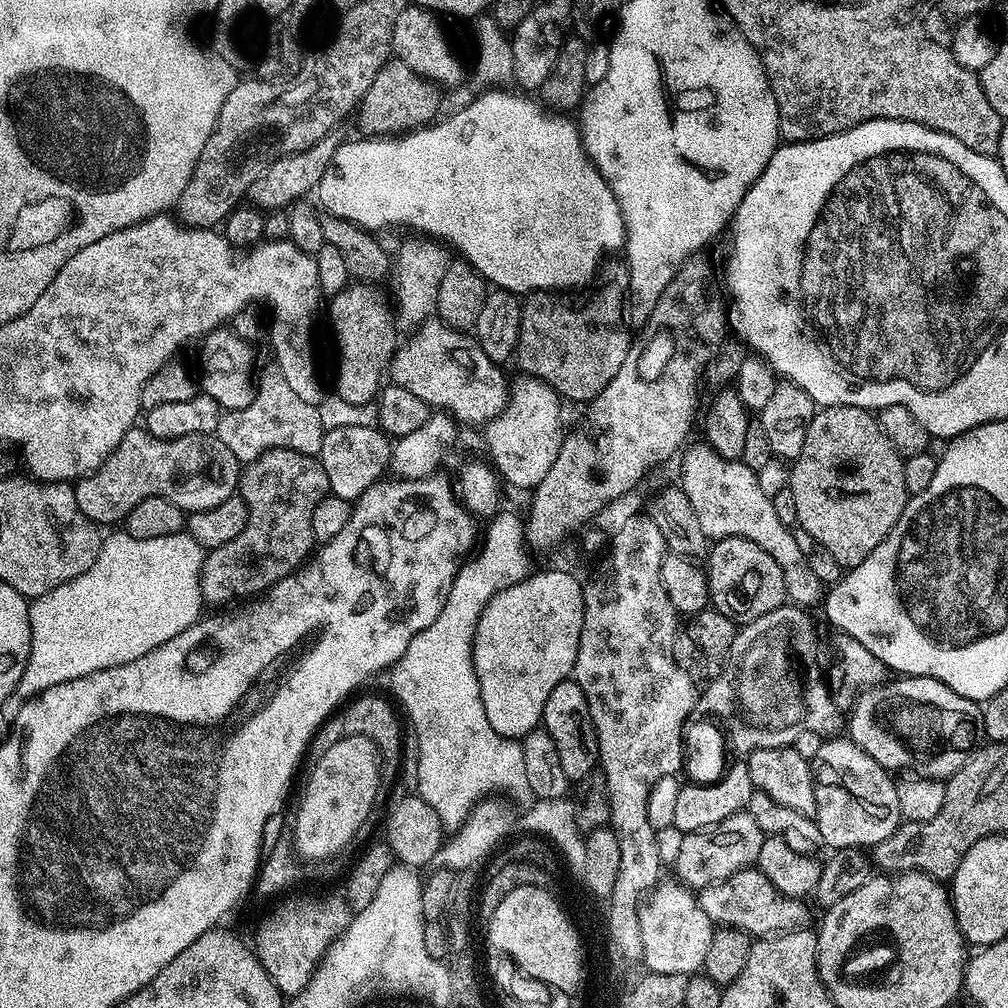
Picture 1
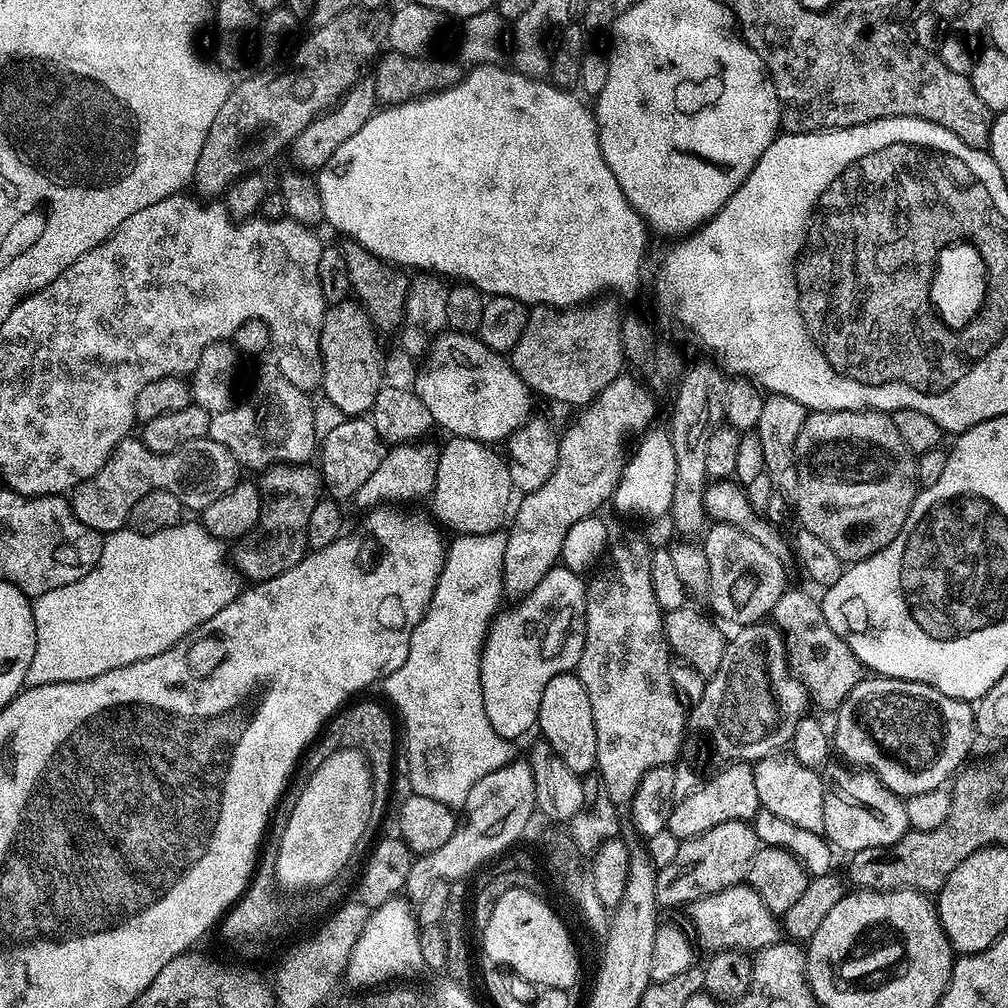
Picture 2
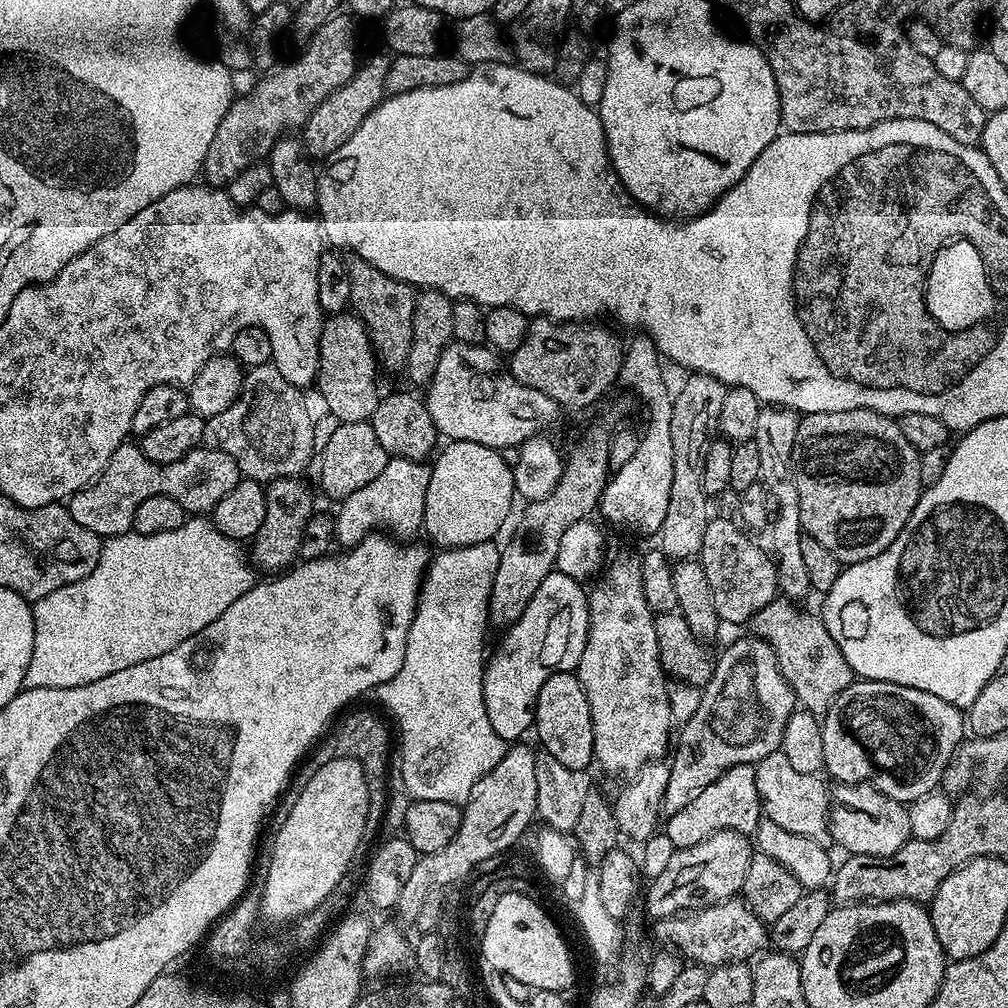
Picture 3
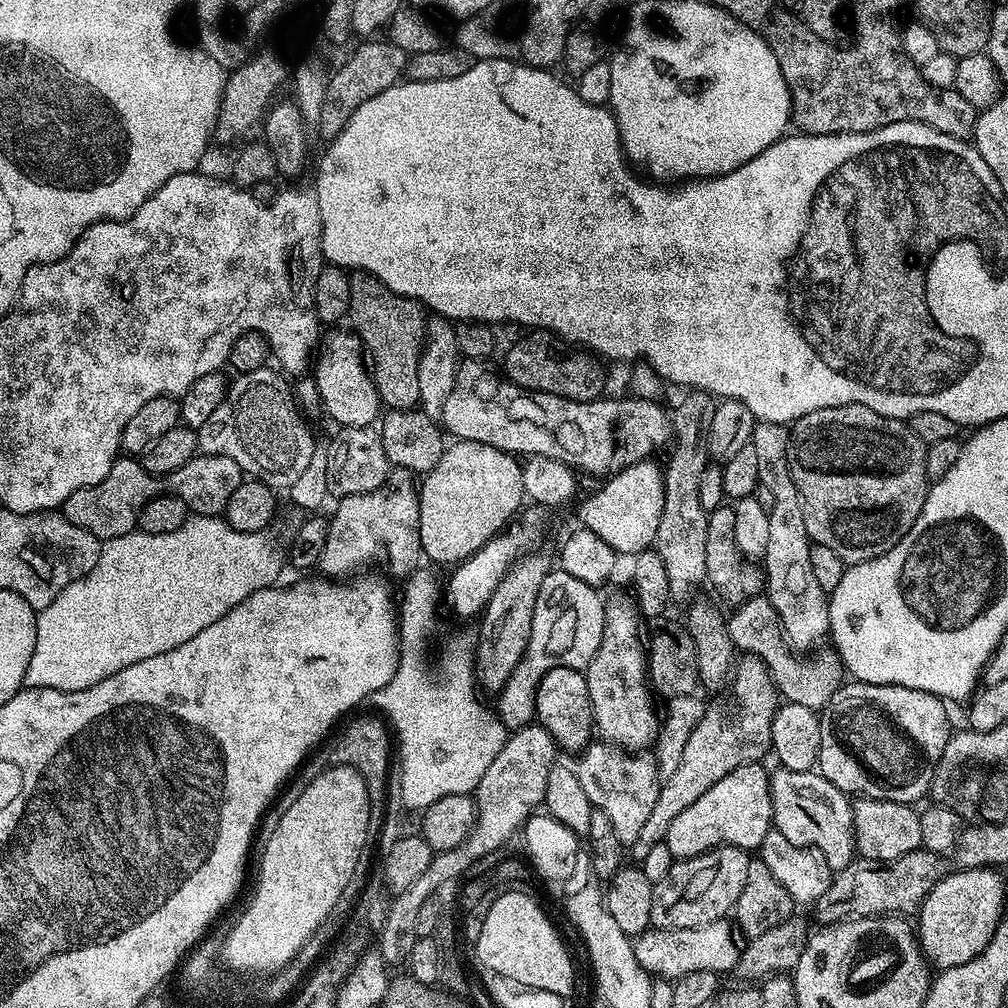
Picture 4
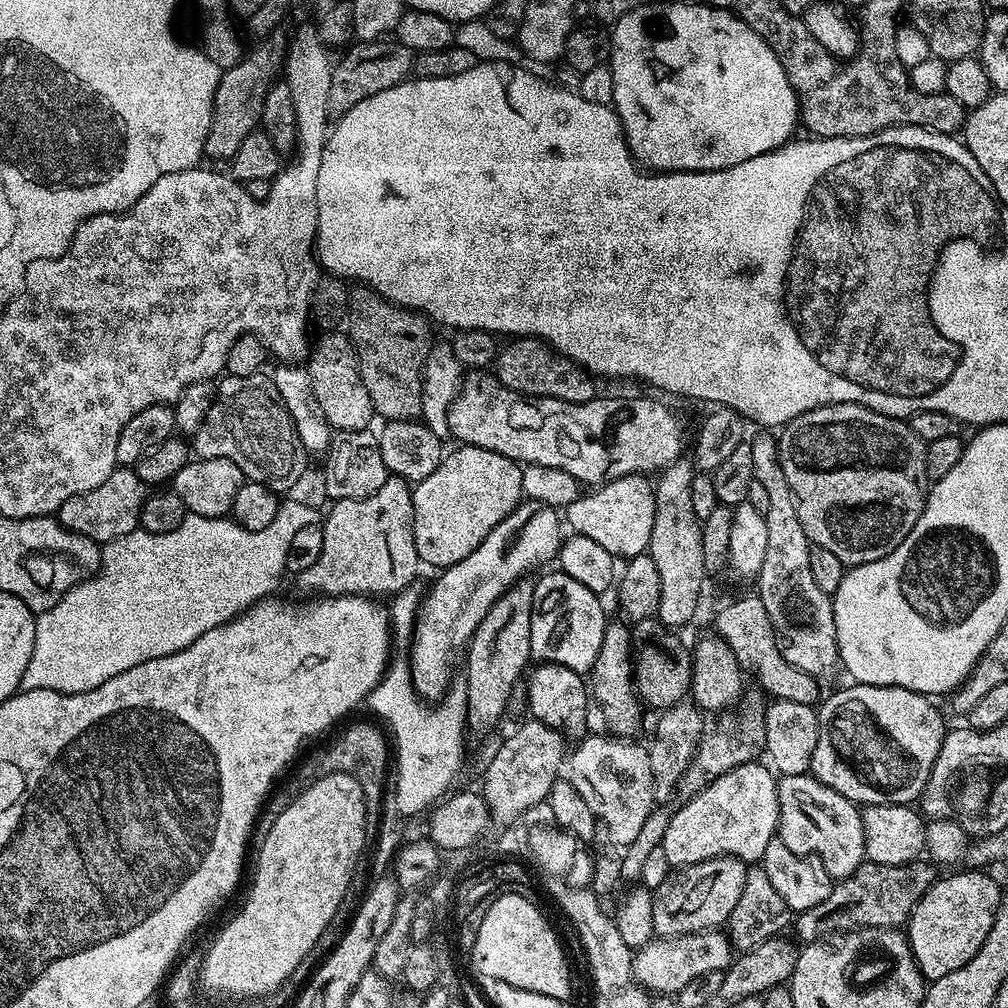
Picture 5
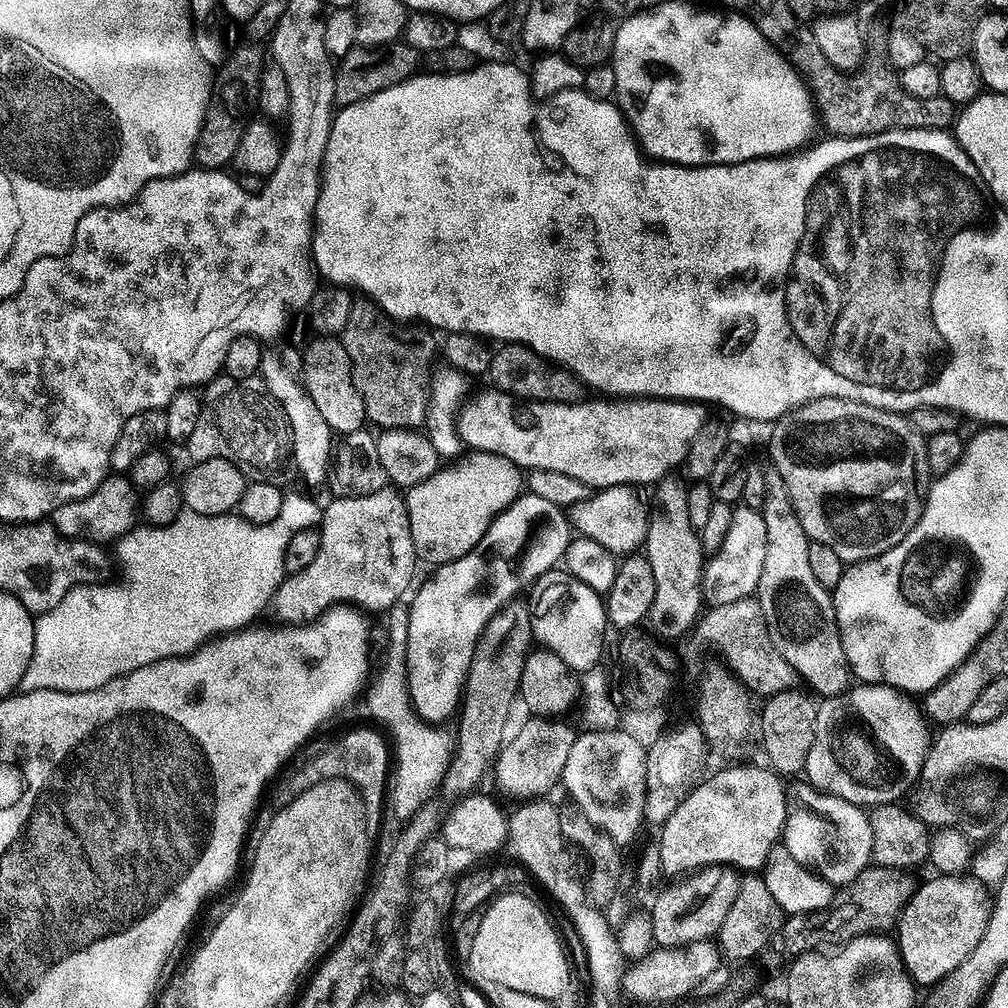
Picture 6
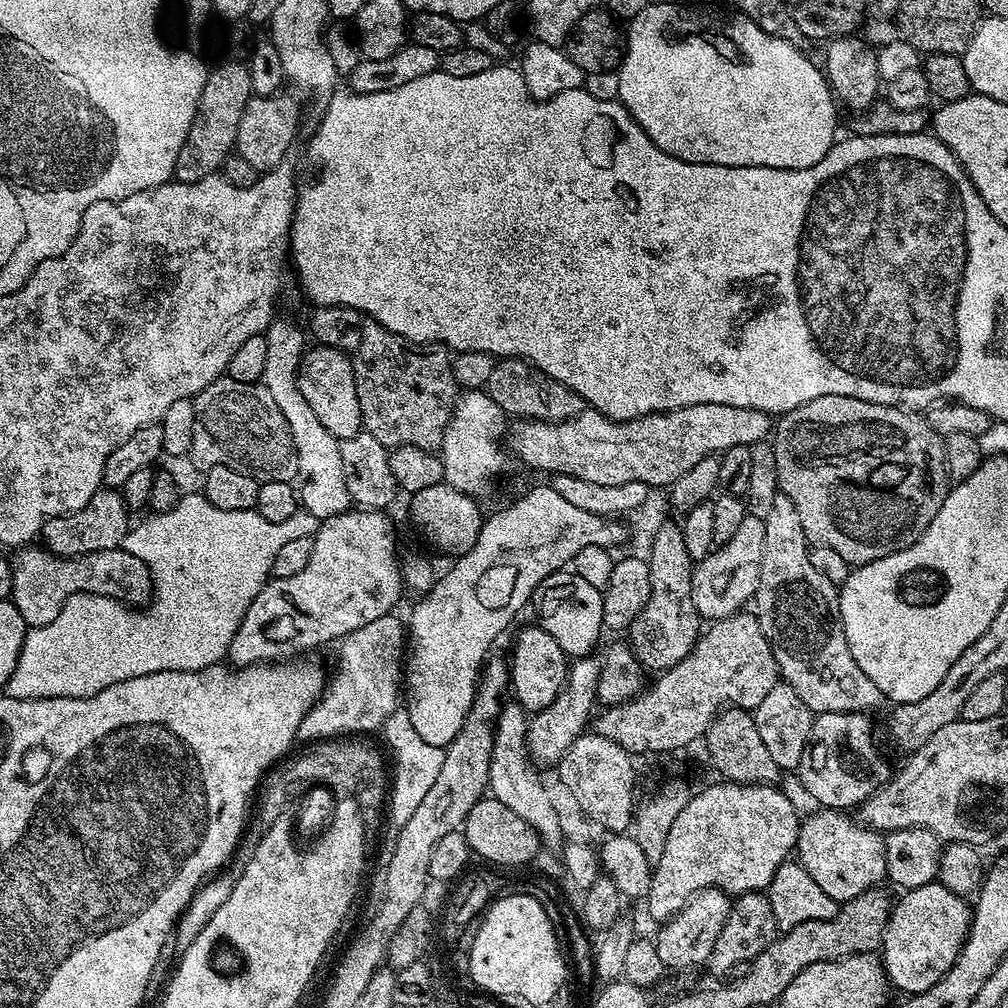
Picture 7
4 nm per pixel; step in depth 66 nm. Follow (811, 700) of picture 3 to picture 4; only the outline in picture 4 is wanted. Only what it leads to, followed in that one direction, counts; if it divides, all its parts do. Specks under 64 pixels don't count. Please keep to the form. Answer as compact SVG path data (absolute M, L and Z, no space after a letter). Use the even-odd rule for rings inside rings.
M761 594L735 609L733 616L727 617L728 633L733 645L741 653L753 654L768 667L777 693L789 704L805 704L807 708L823 709L830 698L846 680L846 669L835 650L820 652L817 656L795 656L776 616L774 606L767 595Z

